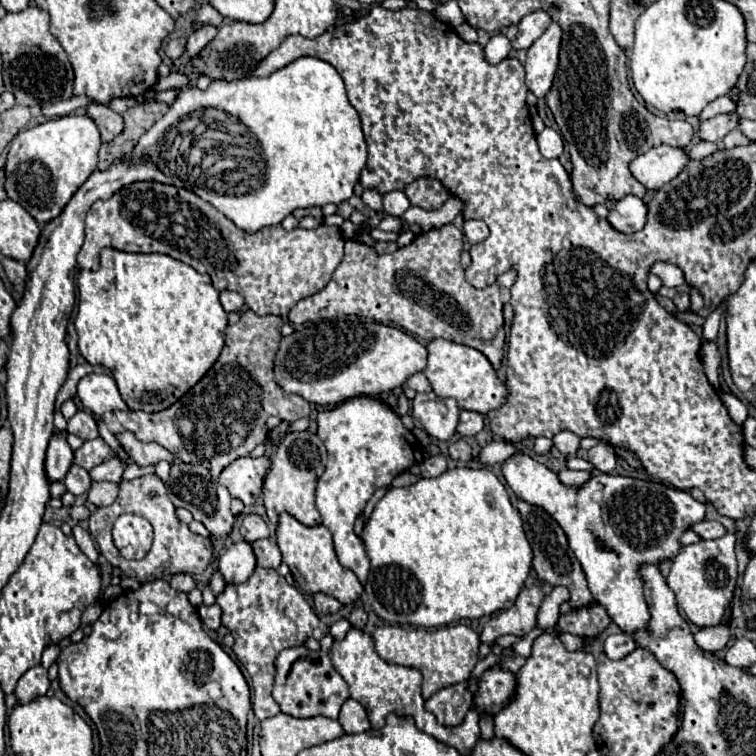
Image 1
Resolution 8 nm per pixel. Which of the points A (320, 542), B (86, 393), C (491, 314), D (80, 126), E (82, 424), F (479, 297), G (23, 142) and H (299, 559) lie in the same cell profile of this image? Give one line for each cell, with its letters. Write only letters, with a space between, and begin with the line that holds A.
A H
B
C F
D G
E

